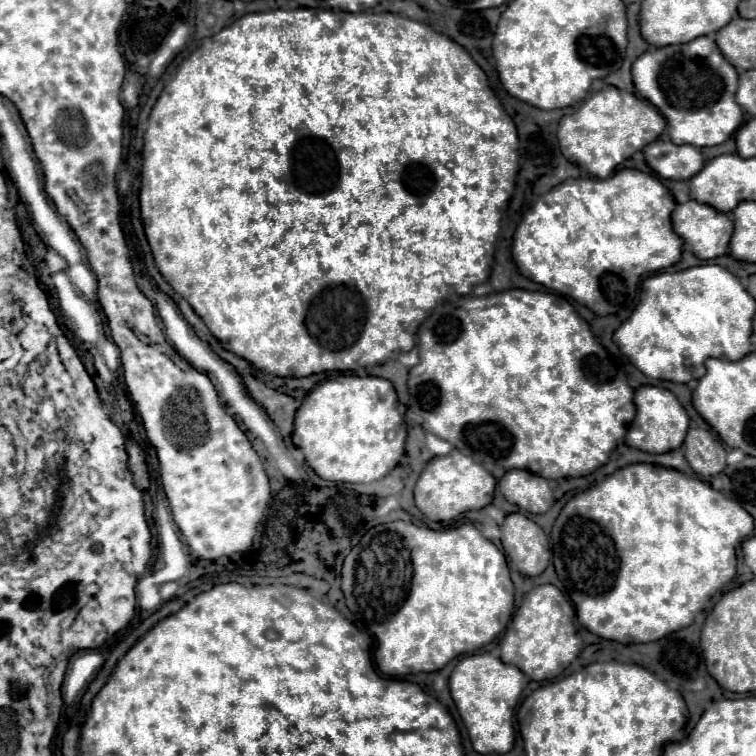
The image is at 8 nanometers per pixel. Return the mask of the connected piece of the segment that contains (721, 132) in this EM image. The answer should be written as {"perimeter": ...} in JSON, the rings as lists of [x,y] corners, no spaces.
{"perimeter":[[[711,35],[697,37],[687,45],[651,49],[633,63],[631,73],[639,95],[649,99],[667,119],[667,131],[675,145],[721,145],[743,121],[743,111],[733,99],[737,69],[721,55]]]}

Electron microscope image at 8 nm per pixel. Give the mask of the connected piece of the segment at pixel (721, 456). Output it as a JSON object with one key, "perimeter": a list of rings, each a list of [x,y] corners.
{"perimeter":[[[699,427],[687,431],[683,453],[691,469],[705,479],[719,475],[727,465],[727,451],[721,441],[711,431]]]}

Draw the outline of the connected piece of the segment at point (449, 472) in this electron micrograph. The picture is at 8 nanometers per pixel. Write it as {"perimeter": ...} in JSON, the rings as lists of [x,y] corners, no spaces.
{"perimeter":[[[453,449],[449,455],[435,457],[427,463],[415,485],[415,505],[431,521],[451,521],[465,511],[487,507],[493,499],[495,485],[497,481],[483,465]]]}

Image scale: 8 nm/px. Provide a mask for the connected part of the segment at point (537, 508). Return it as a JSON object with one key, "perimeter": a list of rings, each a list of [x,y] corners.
{"perimeter":[[[523,469],[507,471],[499,481],[499,489],[509,503],[529,513],[547,513],[555,501],[549,481]]]}

